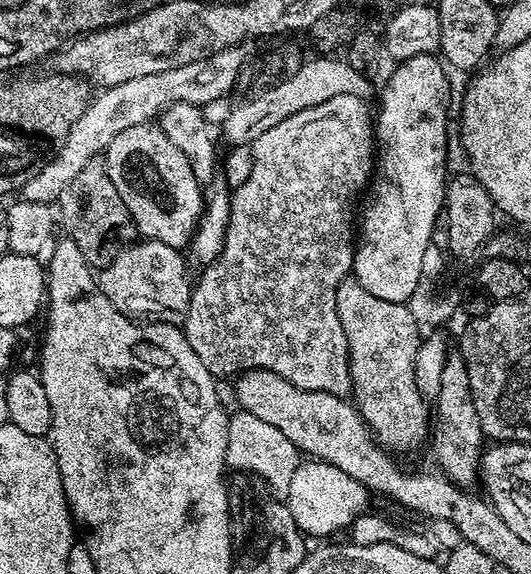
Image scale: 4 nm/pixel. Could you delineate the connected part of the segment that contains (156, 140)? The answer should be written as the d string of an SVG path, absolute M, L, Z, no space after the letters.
M148 122L121 130L121 134L109 142L105 165L140 237L160 240L165 246L180 250L190 245L203 219L205 188L193 174L189 158L169 142L158 123Z

